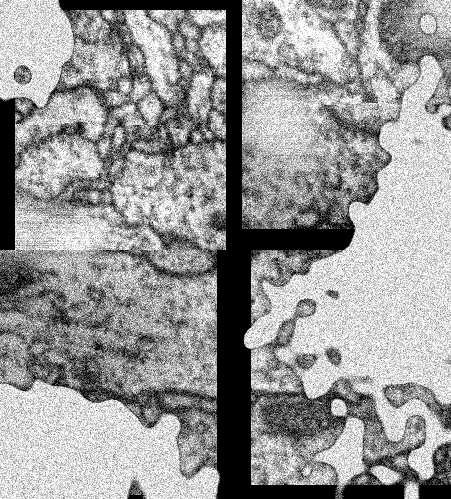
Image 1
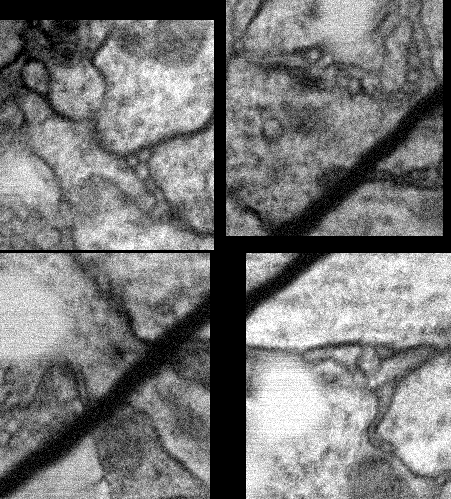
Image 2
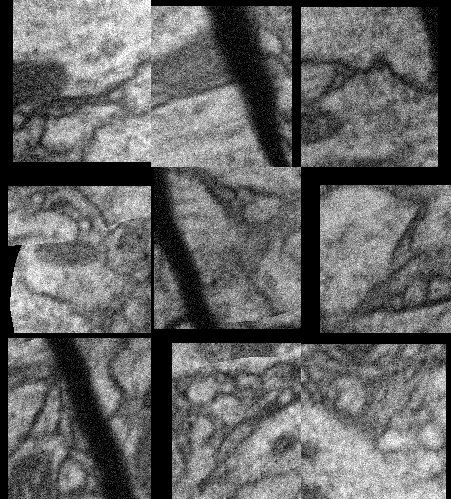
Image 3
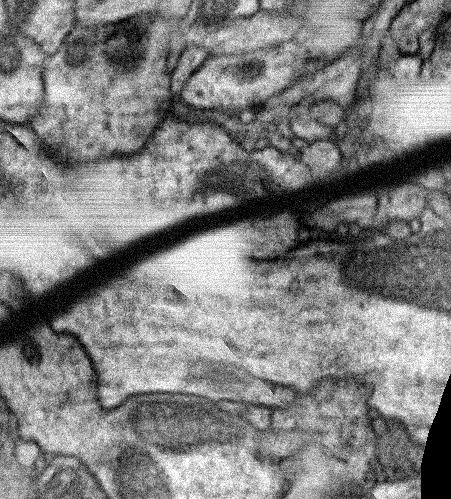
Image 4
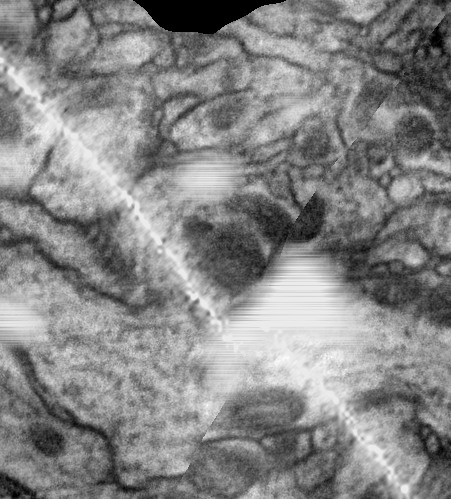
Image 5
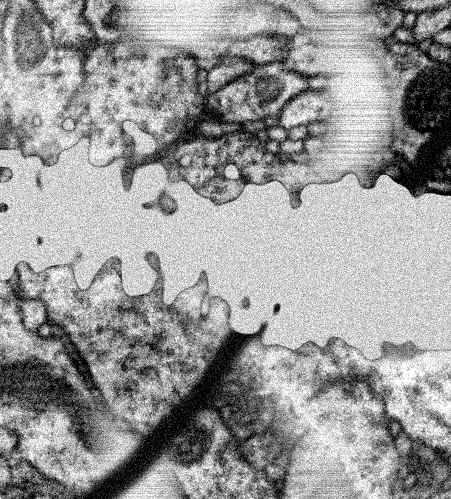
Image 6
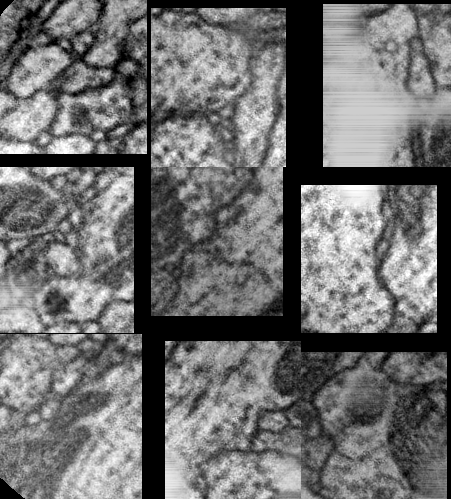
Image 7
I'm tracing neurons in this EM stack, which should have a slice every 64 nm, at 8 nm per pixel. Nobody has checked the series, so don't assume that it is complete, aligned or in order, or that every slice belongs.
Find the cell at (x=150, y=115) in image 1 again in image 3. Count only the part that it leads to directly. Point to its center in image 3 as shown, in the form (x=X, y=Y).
(x=143, y=269)

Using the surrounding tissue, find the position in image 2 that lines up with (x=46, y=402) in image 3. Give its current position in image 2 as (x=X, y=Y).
(x=245, y=26)

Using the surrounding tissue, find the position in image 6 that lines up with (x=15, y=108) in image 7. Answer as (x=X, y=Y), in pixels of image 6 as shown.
(x=307, y=40)

